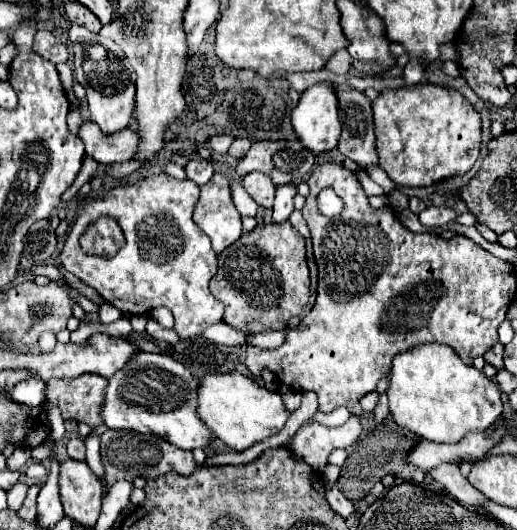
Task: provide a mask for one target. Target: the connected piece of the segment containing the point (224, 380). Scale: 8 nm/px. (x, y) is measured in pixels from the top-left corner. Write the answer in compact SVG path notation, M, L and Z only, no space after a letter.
M229 372L229 374L207 374L201 378L199 416L219 440L223 440L229 448L237 452L243 452L249 446L281 432L289 414L291 412L285 408L281 394L265 388L263 384L257 384L251 376Z

